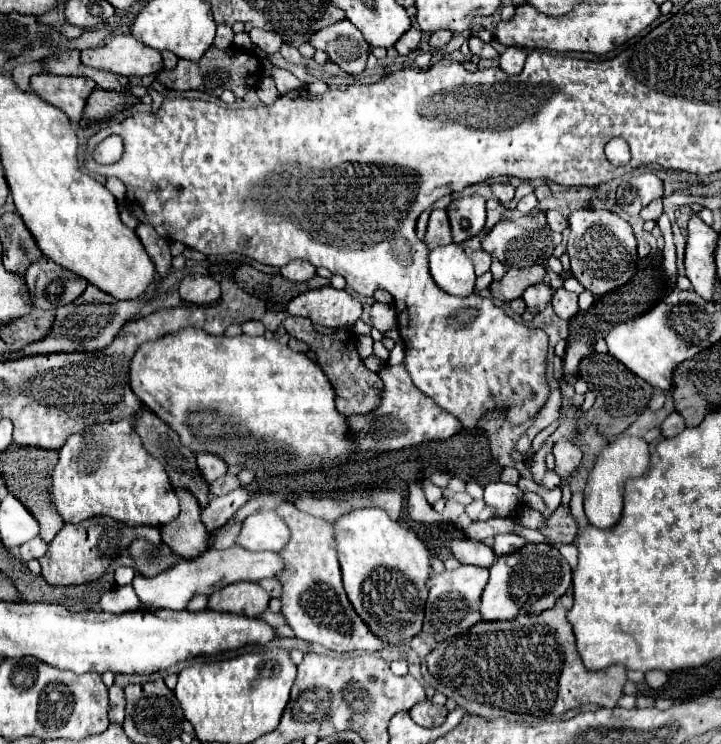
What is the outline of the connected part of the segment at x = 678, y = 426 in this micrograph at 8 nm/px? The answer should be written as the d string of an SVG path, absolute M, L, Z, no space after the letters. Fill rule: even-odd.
M674 411L674 413L670 413L664 419L664 423L660 425L660 429L662 429L662 435L664 437L676 437L678 433L682 433L686 429L686 425L684 425L684 419Z

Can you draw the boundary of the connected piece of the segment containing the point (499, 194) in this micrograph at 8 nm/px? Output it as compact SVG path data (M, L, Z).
M494 183L492 185L492 195L500 201L500 203L510 203L514 199L514 187L510 183Z

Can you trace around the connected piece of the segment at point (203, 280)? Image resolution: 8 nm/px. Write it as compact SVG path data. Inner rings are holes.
M196 275L196 277L184 277L180 283L180 297L184 301L196 303L196 305L206 305L214 303L220 299L220 283L214 281L212 277Z

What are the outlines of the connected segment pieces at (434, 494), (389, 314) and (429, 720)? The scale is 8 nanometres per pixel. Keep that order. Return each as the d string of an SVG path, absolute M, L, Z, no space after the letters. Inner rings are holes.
M424 479L424 481L422 481L422 489L424 489L426 499L428 499L428 503L430 503L430 505L434 505L434 501L438 501L438 499L442 497L440 487L436 487L430 479Z
M376 301L370 307L370 321L372 321L374 329L378 329L380 333L386 333L388 329L392 329L396 325L396 311L394 311L394 307Z
M426 699L424 703L416 703L416 707L410 709L410 717L422 727L436 727L446 719L446 715L446 707L434 705L430 699Z

